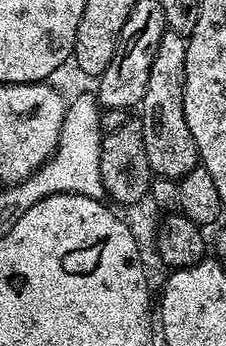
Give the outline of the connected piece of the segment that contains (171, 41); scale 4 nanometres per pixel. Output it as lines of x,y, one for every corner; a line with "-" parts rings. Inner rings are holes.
165,29
162,36
162,44
158,44
158,56
154,56
154,64
150,64
150,80
146,80
146,96
138,107
138,121
144,128
144,143
146,144
146,156
150,160
150,168
153,175
161,178
184,178
186,172
190,172
198,165
198,155
194,136
190,136
190,128
186,124
184,115
184,77
186,76
186,52
188,51
188,39
185,35

